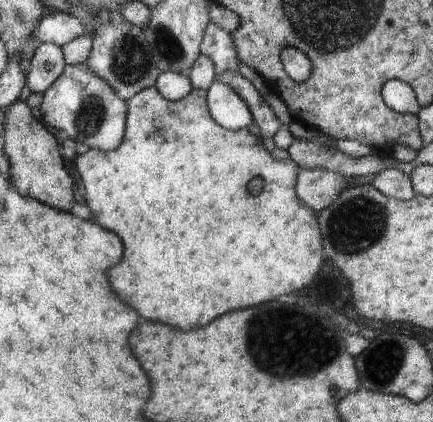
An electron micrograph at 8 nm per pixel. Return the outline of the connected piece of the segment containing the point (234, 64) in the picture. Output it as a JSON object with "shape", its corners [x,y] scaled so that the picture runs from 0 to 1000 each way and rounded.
{"shape":[[[487,52],[467,118],[469,128],[494,137],[506,175],[522,175],[531,166],[543,166],[554,175],[550,109],[545,109],[538,78],[527,76],[522,66],[508,66],[499,52]]]}

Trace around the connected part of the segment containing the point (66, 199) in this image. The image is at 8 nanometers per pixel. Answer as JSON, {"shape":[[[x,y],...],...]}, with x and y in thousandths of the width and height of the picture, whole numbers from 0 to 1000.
{"shape":[[[48,237],[28,256],[12,261],[14,322],[9,353],[30,389],[32,436],[55,464],[79,464],[115,488],[166,498],[166,488],[185,474],[171,462],[171,427],[152,403],[148,370],[139,360],[139,332],[129,327],[106,294],[97,294],[65,242]]]}

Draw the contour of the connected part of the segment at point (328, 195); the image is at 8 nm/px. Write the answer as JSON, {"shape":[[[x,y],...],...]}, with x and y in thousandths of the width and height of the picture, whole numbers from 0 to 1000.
{"shape":[[[695,400],[695,412],[686,424],[686,460],[727,505],[744,502],[751,493],[762,491],[771,474],[781,474],[781,464],[790,464],[790,455],[794,455],[799,445],[827,441],[813,424],[813,417],[794,417],[790,408],[771,408],[771,403]]]}

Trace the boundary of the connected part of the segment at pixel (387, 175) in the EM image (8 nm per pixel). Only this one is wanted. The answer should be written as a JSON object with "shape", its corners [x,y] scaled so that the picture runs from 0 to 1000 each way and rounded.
{"shape":[[[924,400],[878,403],[855,436],[871,445],[873,455],[915,474],[947,474],[961,460],[961,450],[952,443],[952,419]]]}

